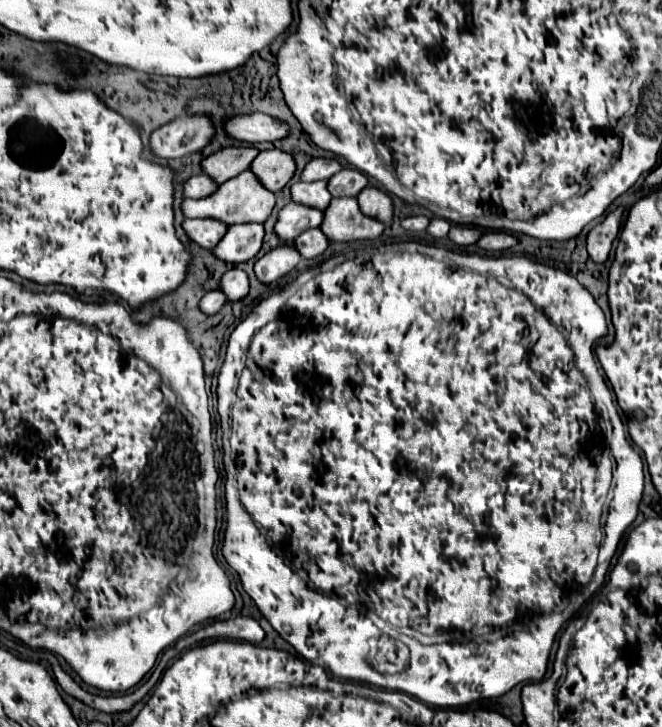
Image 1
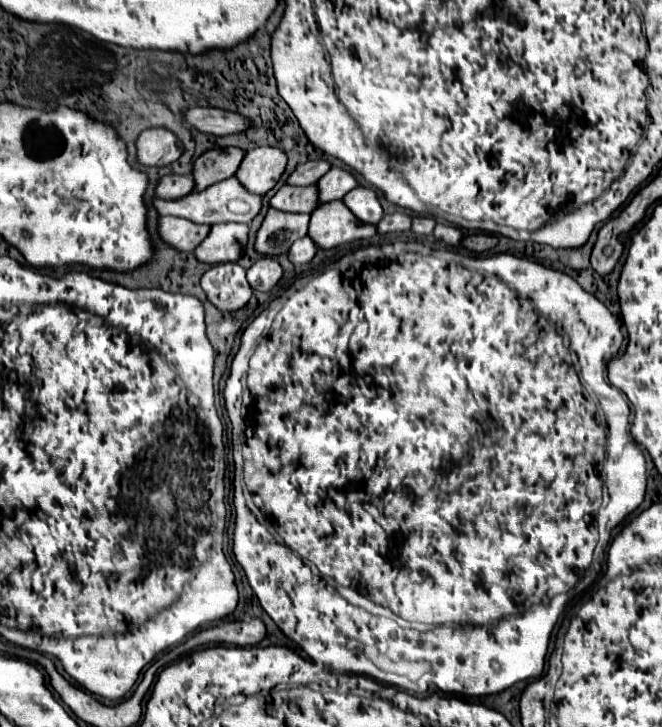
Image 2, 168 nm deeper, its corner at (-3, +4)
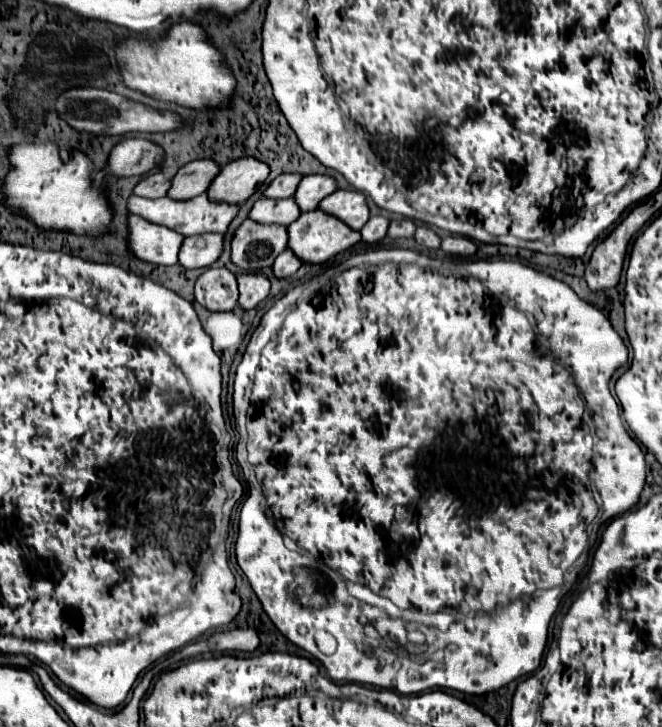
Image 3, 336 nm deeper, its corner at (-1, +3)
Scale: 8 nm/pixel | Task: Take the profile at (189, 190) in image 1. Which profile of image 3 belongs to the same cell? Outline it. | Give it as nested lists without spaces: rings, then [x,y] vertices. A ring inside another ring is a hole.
[[[155,172],[155,174],[145,176],[137,184],[133,188],[133,194],[135,196],[143,196],[143,198],[163,198],[167,186],[169,186],[169,178],[165,178],[161,172]]]

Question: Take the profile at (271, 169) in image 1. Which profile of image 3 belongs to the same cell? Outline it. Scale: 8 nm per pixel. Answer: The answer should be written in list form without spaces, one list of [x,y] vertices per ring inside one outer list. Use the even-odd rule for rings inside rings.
[[[239,158],[229,162],[219,170],[219,174],[211,180],[207,188],[207,196],[213,202],[227,204],[243,204],[255,188],[265,182],[269,174],[269,166],[255,158]]]

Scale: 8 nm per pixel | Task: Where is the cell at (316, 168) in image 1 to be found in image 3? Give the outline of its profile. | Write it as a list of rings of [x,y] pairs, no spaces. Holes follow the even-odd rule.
[[[281,174],[277,176],[263,192],[265,198],[271,200],[281,200],[281,198],[291,198],[291,194],[295,194],[295,186],[299,184],[301,174]]]

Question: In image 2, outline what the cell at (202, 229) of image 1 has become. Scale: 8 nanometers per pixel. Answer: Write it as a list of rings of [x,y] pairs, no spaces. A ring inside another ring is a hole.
[[[159,217],[161,237],[181,251],[193,251],[195,247],[199,247],[201,241],[209,235],[209,231],[209,225],[199,225],[181,217]]]

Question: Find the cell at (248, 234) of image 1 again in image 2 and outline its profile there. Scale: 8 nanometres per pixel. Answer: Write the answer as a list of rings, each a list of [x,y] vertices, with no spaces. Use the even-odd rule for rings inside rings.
[[[221,223],[213,225],[209,237],[195,249],[199,261],[215,265],[239,261],[249,241],[249,225],[245,223]]]

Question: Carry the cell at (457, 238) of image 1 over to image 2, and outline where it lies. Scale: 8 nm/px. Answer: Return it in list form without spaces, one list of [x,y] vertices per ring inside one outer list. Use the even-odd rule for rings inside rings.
[[[439,223],[439,225],[435,227],[433,235],[435,235],[437,239],[445,241],[447,245],[461,245],[461,241],[463,241],[463,237],[465,237],[461,229],[457,229],[457,227],[453,227],[453,225],[445,225],[445,223]]]

